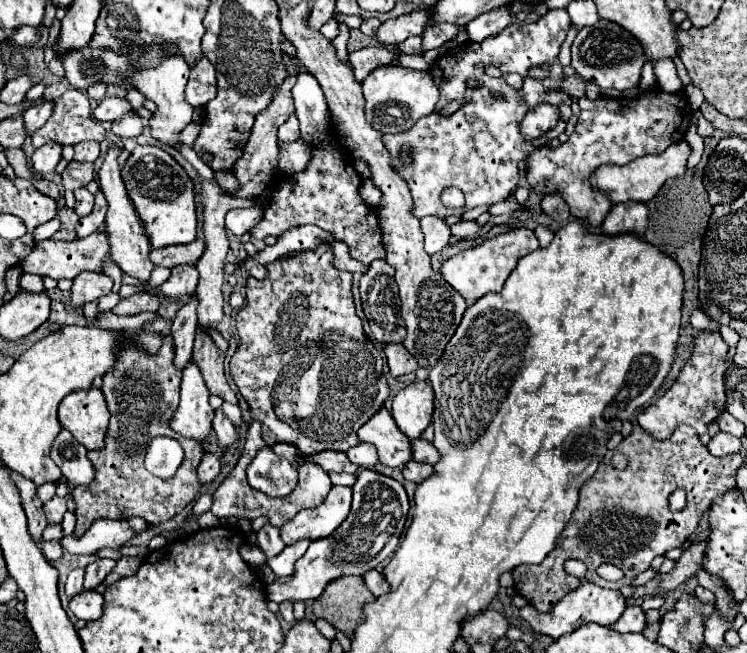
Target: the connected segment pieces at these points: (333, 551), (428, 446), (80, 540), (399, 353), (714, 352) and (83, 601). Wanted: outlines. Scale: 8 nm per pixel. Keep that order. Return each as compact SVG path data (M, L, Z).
M363 469L357 475L357 483L351 489L353 505L343 525L339 525L339 529L335 529L331 537L311 541L307 553L295 563L295 573L291 575L291 579L273 581L267 587L269 601L283 603L317 599L325 591L325 585L329 585L337 577L361 577L367 569L375 569L379 563L383 563L395 553L409 511L407 493L403 485L391 477L385 477L371 469Z
M425 439L411 441L411 453L413 453L413 461L419 461L419 463L435 465L435 461L439 461L439 451L433 447L433 443Z
M99 519L91 525L91 529L83 537L75 537L75 535L63 537L61 547L75 555L89 555L99 551L101 547L115 547L115 549L123 547L133 537L137 537L137 531L133 531L127 521Z
M387 343L383 347L385 351L385 357L387 357L387 365L389 365L389 373L393 377L399 377L399 375L405 375L405 373L411 373L417 369L417 361L411 357L411 353L399 345L399 343Z
M701 331L693 341L693 353L679 371L675 383L641 415L637 415L639 425L653 435L655 439L667 439L673 429L681 423L693 425L699 435L707 431L707 425L713 423L725 411L725 371L727 371L727 343L721 341L717 331Z
M83 591L69 601L69 609L77 619L95 621L103 613L103 595L99 595L97 591Z

